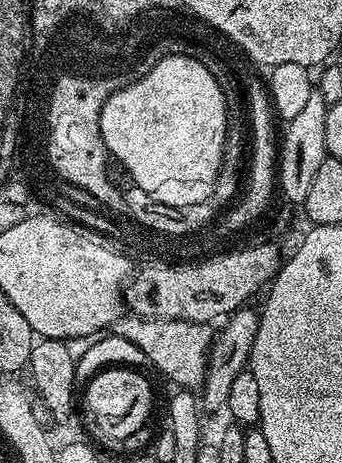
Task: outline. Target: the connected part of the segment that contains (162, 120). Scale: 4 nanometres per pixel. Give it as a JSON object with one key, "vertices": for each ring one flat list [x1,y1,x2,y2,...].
{"vertices":[[168,56,163,58,163,62,159,62,143,78,126,83,118,92,112,92,109,95,101,111,101,133,110,157,116,163,118,160,129,171,130,178,134,180,132,183,144,192,156,194,164,184,187,186,193,180,209,180,209,176,212,176,212,171,216,172,216,174,220,172,222,149,227,138,227,110,225,109,223,90,220,88,217,78,211,74,211,70,207,70,207,66,203,66,203,62,186,56]]}

